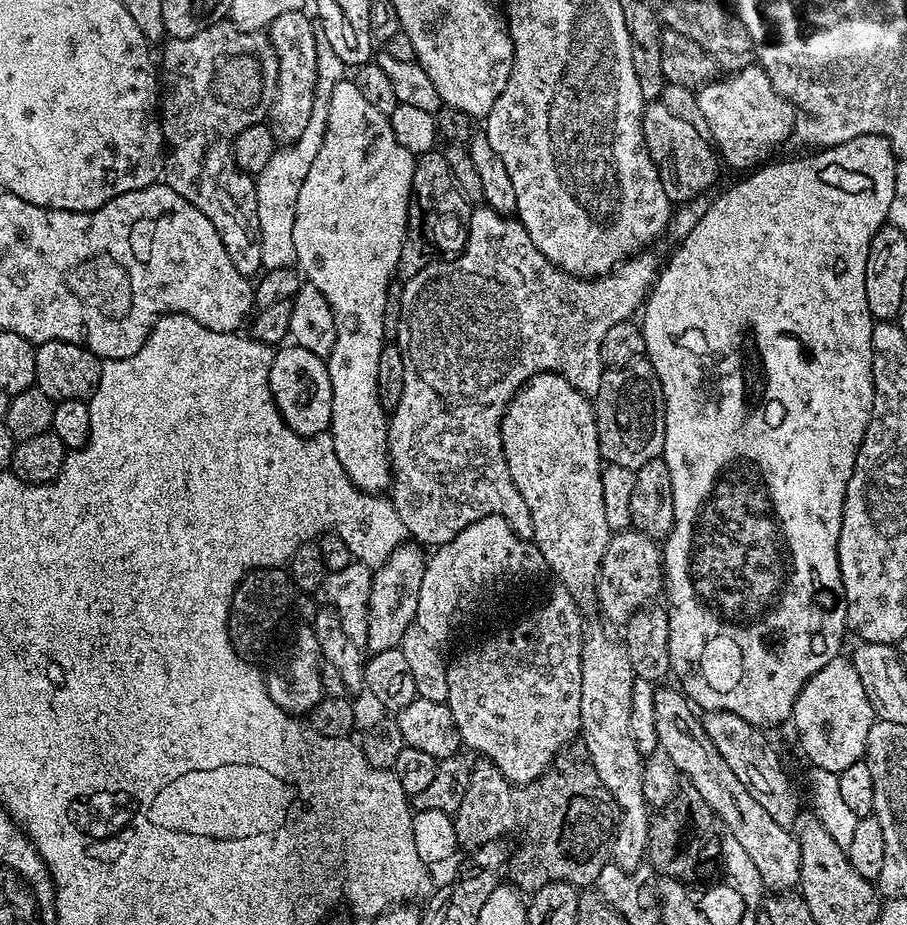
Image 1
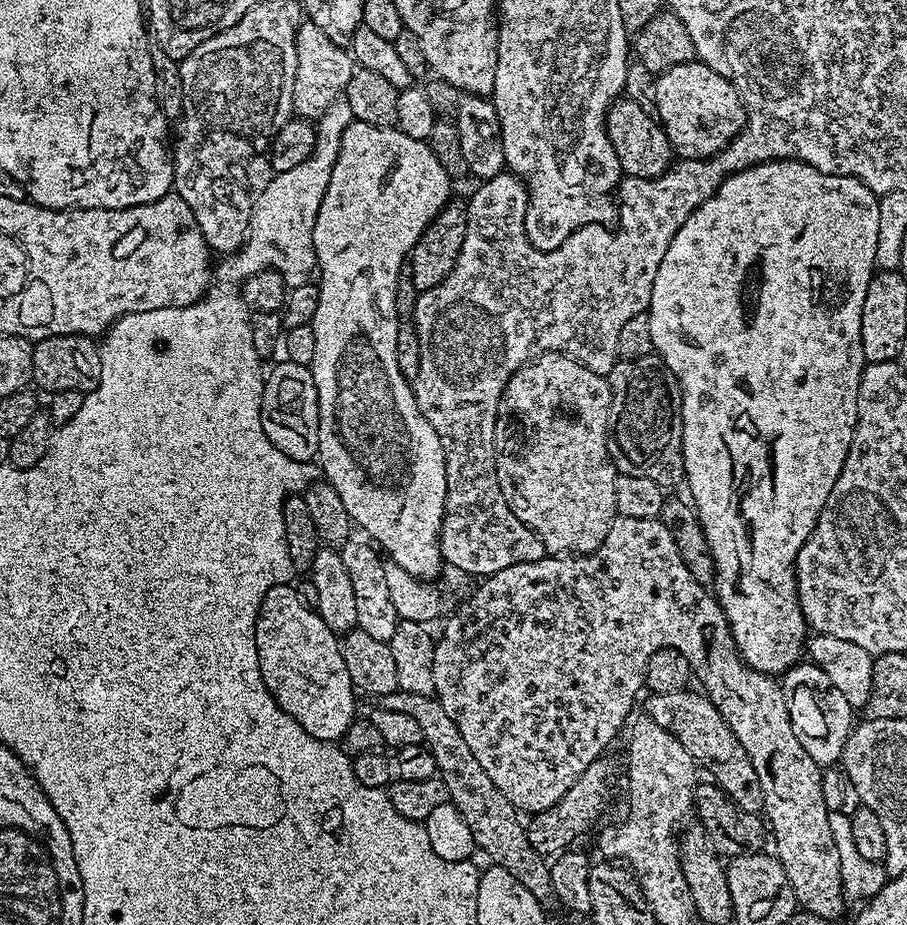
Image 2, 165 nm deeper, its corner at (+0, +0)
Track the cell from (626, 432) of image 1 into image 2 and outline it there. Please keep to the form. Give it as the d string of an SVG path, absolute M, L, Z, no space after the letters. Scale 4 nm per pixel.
M653 354L633 360L617 359L606 379L612 391L608 411L608 453L617 473L650 478L650 482L658 482L658 486L665 490L671 490L675 484L683 485L686 477L682 454L682 394L674 374L660 361L659 356Z

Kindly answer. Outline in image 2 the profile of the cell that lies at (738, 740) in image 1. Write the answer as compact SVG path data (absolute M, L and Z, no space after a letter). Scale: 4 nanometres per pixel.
M685 690L683 692L658 692L649 695L646 715L654 718L658 726L667 728L686 746L693 760L701 769L709 772L711 779L728 797L742 810L759 813L764 807L764 797L760 795L758 774L754 774L754 766L742 750L742 742L734 738L730 726L718 714L718 710L709 702L707 696L699 691Z

